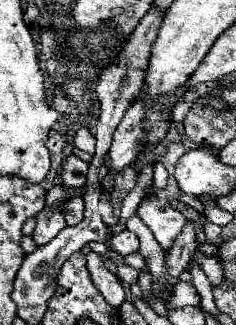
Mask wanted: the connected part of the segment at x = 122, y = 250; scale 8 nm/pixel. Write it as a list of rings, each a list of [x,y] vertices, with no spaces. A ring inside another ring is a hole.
[[[121,230],[119,234],[113,234],[111,236],[109,246],[119,256],[127,256],[127,254],[133,254],[133,252],[139,250],[139,238],[133,232],[129,232],[129,230]]]

